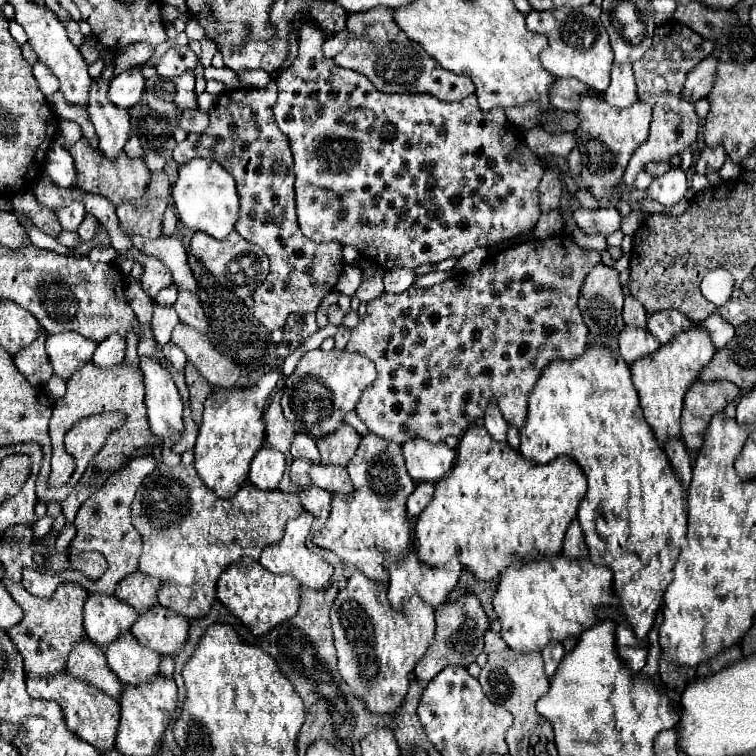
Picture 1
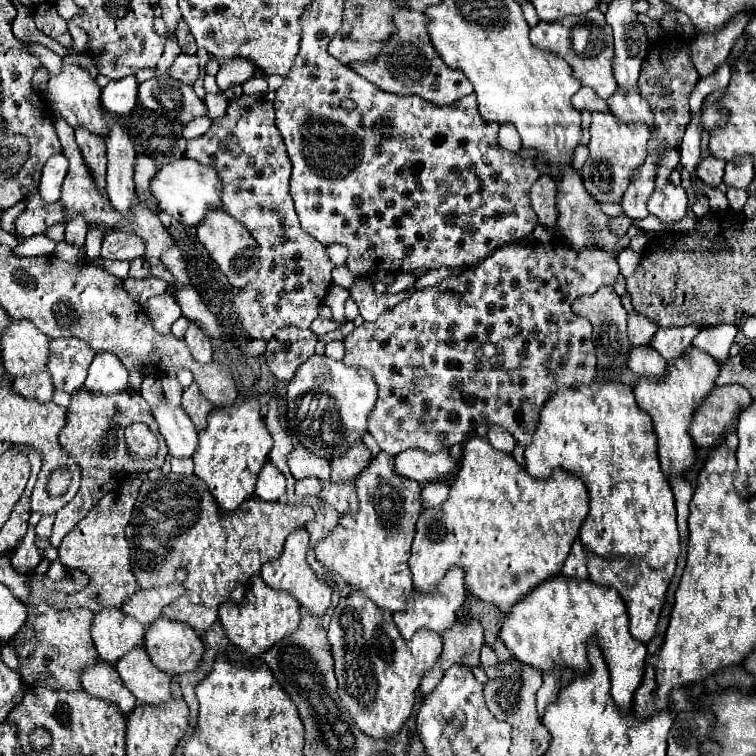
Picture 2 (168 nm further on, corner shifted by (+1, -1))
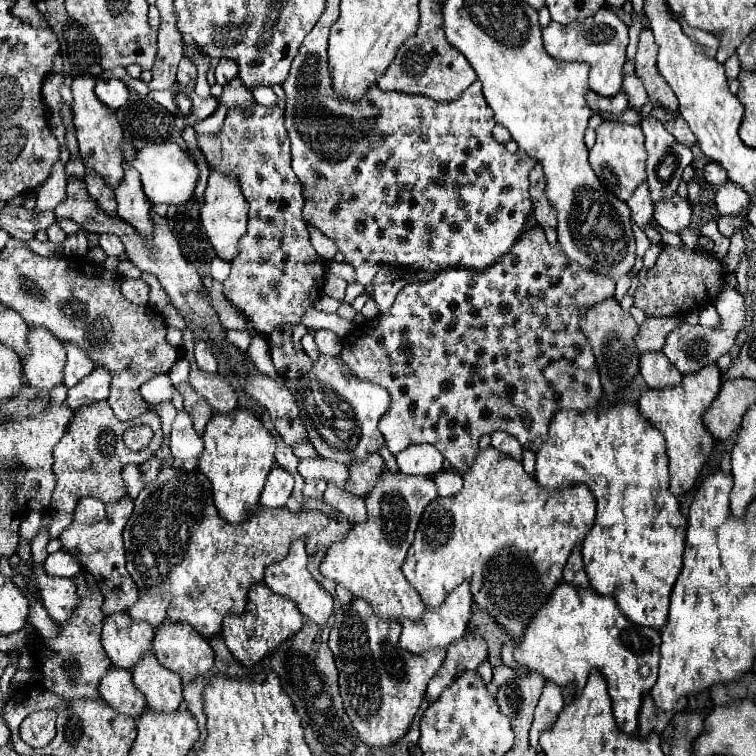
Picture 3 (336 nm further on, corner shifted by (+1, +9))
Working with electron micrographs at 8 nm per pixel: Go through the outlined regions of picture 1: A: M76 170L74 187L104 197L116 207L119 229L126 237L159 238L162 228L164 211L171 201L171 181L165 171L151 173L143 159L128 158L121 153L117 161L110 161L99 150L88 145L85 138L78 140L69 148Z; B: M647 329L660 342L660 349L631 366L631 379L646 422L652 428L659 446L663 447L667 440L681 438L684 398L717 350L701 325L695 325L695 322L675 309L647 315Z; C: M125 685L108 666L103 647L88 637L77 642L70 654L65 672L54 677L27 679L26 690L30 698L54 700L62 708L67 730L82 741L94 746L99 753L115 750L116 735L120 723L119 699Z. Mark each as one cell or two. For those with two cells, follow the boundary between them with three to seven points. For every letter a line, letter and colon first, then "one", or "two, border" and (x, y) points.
A: two, border (151, 173), (142, 205), (139, 207), (130, 201), (126, 201), (116, 207)
B: two, border (695, 325), (684, 332), (678, 333), (667, 344), (661, 345)
C: two, border (65, 672), (68, 671), (118, 700)

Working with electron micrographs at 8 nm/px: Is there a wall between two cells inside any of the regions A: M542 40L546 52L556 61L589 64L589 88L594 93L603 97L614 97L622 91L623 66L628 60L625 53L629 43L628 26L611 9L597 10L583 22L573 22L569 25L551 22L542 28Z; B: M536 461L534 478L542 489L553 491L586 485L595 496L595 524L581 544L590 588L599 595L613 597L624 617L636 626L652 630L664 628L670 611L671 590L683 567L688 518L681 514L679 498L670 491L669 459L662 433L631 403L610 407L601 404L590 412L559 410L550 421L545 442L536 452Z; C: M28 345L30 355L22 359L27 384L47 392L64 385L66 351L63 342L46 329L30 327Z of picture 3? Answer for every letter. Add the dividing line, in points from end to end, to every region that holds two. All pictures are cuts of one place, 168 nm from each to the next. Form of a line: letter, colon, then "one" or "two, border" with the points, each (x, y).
A: one
B: one
C: one

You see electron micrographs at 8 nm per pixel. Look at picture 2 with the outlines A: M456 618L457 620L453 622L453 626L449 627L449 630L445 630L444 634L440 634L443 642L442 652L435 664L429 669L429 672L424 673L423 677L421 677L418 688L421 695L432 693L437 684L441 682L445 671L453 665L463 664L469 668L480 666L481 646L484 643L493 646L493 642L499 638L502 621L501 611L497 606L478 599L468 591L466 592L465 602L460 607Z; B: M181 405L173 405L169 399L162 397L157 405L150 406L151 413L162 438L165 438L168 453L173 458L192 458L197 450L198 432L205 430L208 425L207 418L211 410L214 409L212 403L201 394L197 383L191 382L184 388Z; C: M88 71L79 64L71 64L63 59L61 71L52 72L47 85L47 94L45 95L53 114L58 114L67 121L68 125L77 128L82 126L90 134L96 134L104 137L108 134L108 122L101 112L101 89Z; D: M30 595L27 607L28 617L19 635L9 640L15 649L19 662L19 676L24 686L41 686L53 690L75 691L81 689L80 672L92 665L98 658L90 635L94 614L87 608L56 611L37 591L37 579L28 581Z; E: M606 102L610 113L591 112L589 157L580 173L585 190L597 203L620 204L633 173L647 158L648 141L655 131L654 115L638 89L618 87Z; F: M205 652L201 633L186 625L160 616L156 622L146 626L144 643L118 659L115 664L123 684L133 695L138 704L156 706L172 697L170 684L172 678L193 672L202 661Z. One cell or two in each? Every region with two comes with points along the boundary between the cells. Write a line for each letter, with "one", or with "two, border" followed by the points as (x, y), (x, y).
A: two, border (457, 619), (462, 621), (475, 619), (483, 629), (484, 642)
B: two, border (181, 404), (189, 418), (197, 432)
C: one
D: one
E: two, border (610, 113), (623, 122), (642, 122), (652, 131)
F: two, border (142, 645), (148, 657), (161, 670), (172, 677)

